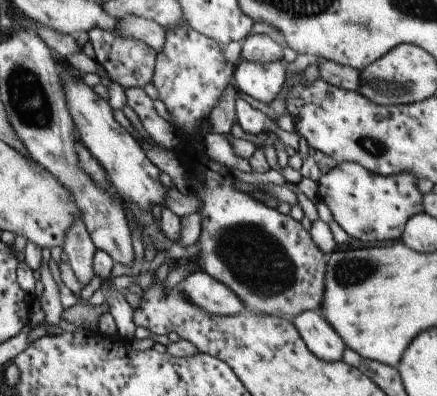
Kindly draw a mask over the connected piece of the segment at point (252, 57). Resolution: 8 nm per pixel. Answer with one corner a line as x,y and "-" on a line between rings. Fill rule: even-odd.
254,34
243,39
240,60
254,63
283,62
283,44
270,34

